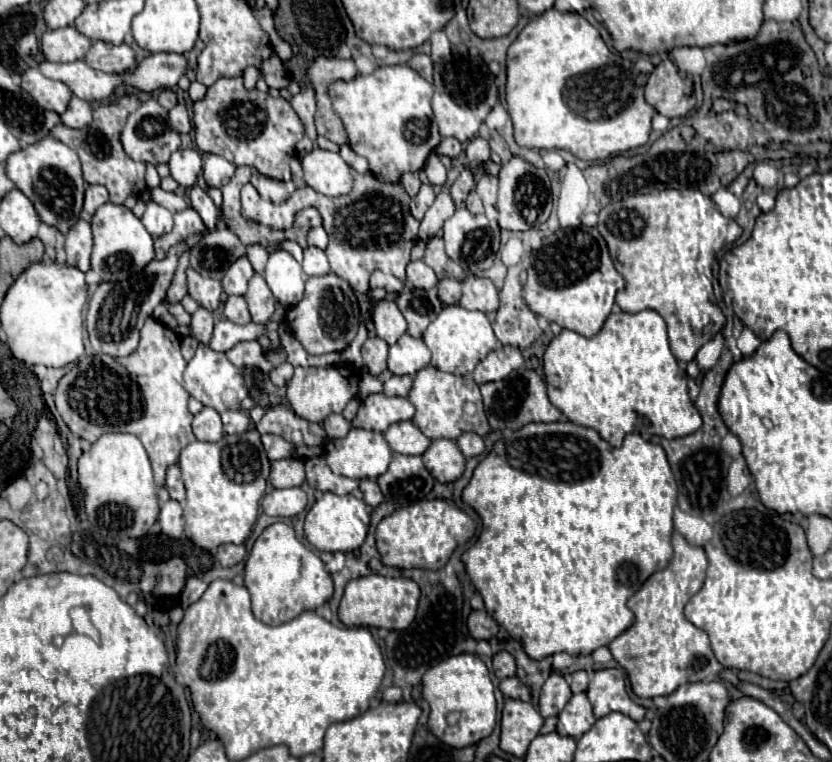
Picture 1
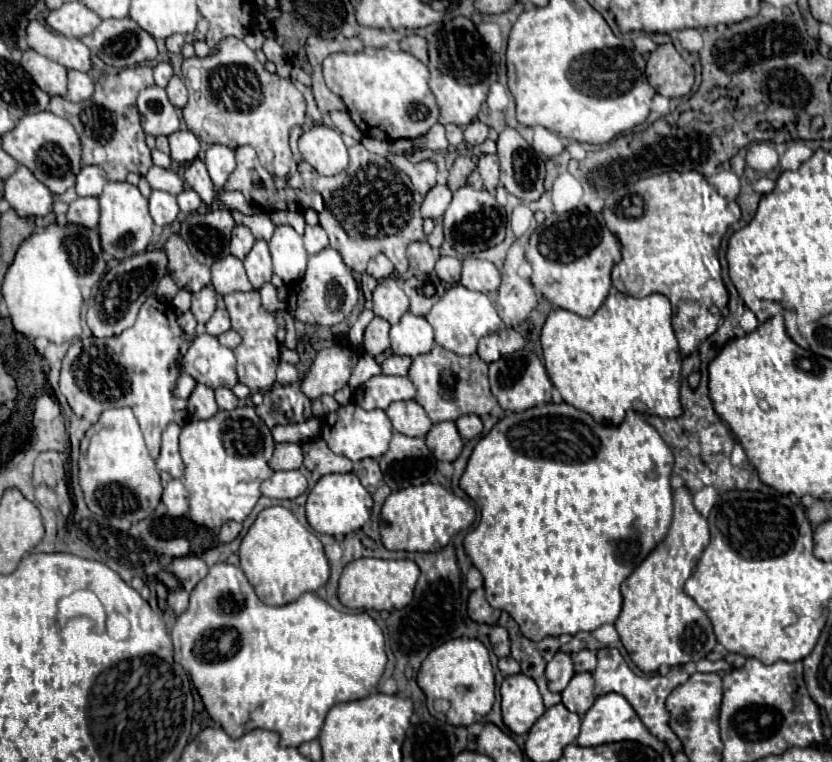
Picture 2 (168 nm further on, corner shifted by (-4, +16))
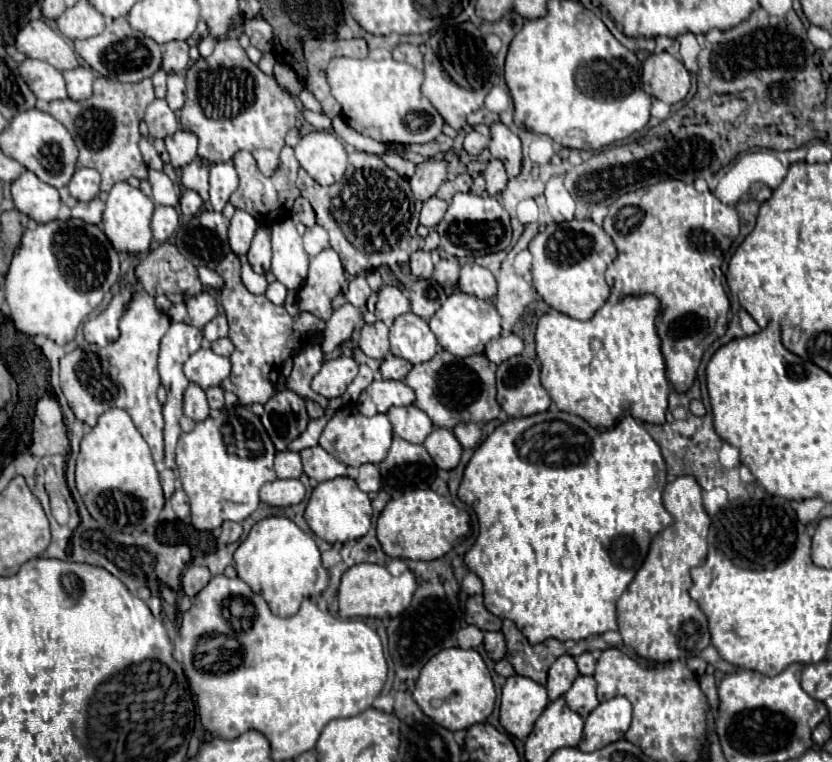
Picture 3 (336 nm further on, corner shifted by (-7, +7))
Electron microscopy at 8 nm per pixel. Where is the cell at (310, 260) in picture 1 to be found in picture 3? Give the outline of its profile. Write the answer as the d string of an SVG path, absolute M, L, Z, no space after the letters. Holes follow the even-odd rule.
M314 225L314 227L308 227L306 233L304 233L304 249L310 257L318 255L322 249L328 247L328 231L320 225Z

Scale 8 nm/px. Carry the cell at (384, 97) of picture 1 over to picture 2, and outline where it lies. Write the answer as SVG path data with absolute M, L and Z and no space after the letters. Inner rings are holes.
M379 48L375 54L331 54L323 62L323 76L327 82L327 88L343 98L347 112L351 120L357 124L357 128L363 132L363 136L375 138L375 140L399 140L399 138L419 138L429 132L429 128L437 122L439 108L435 102L433 92L429 90L429 68L419 62L413 54L403 50L389 50Z

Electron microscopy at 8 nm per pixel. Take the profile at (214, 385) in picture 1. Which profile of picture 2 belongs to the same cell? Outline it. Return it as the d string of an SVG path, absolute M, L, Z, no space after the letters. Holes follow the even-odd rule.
M199 334L183 356L183 372L209 388L233 388L237 384L235 354L211 334Z

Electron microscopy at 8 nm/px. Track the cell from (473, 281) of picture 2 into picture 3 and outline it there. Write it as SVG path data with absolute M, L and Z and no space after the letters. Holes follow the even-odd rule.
M466 263L462 267L458 287L460 287L460 291L474 295L474 297L480 297L480 299L490 299L496 295L494 275L476 263Z

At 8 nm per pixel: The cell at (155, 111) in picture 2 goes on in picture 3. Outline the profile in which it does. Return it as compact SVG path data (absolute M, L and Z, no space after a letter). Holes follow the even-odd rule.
M156 99L148 105L144 121L148 125L148 131L150 131L152 139L156 139L156 137L164 139L164 137L178 131L178 119L164 99Z

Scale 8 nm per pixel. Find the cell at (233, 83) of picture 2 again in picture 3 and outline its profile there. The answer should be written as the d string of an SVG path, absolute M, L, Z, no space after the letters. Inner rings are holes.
M226 37L226 39L220 39L218 43L216 43L216 47L214 47L214 51L212 51L212 55L210 57L206 57L206 59L198 59L192 67L188 67L188 71L186 71L186 103L184 103L184 107L180 109L180 127L184 129L184 131L190 131L190 133L194 133L196 137L198 137L198 157L202 157L202 159L206 159L206 161L210 161L210 163L224 163L224 161L230 161L232 159L232 155L238 151L238 149L244 149L244 151L250 151L252 155L254 155L254 159L256 159L256 163L258 163L258 169L264 173L264 175L272 175L274 171L276 171L276 167L278 167L278 163L280 163L280 151L282 151L282 147L286 145L286 133L294 127L294 123L296 123L296 101L294 101L294 97L292 95L288 95L288 93L284 93L278 85L276 85L276 79L274 77L270 77L270 75L264 75L260 69L258 69L258 65L254 65L250 59L248 59L248 55L246 55L246 51L240 47L240 43L238 43L238 39L234 39L234 37Z

